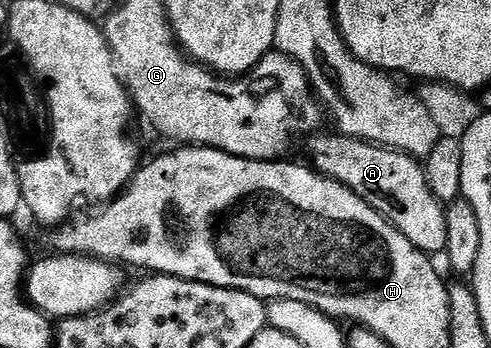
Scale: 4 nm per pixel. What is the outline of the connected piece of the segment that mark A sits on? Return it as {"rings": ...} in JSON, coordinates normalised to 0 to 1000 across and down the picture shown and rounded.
{"rings":[[[676,374],[658,379],[625,394],[633,480],[654,506],[668,506],[721,546],[729,569],[743,575],[809,661],[827,672],[851,718],[874,730],[902,727],[908,707],[908,598],[892,569],[884,569],[876,523],[868,523],[862,468],[849,451],[802,425],[725,402],[719,391],[697,391]]]}

